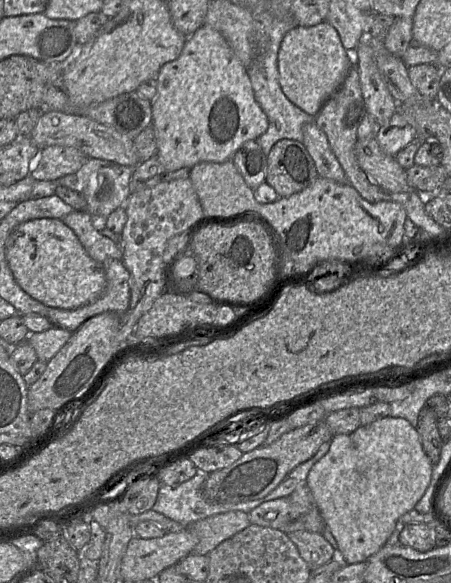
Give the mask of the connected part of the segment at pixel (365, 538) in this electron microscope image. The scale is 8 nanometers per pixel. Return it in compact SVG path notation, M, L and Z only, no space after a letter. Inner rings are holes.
M386 416L367 426L360 426L352 433L338 434L332 437L329 451L310 469L307 476L307 485L312 492L326 527L330 529L332 535L335 537L342 559L346 565L366 561L370 556L377 553L385 546L390 535L398 528L399 519L404 514L414 509L424 495L431 482L433 466L422 447L420 435L416 427L413 427L409 421L404 418Z

